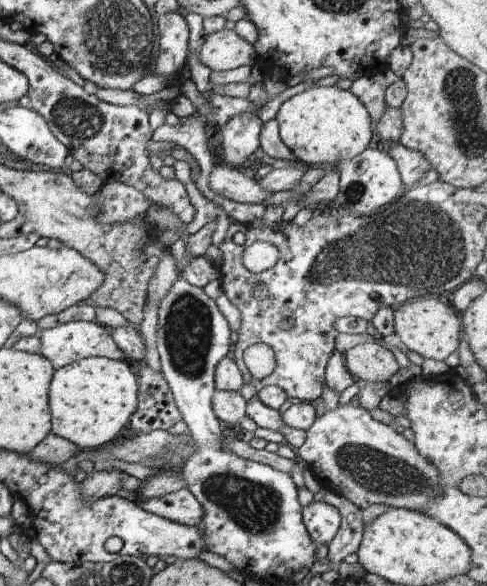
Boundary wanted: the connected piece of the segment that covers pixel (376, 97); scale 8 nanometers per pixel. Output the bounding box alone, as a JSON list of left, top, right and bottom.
[350,70,400,123]

